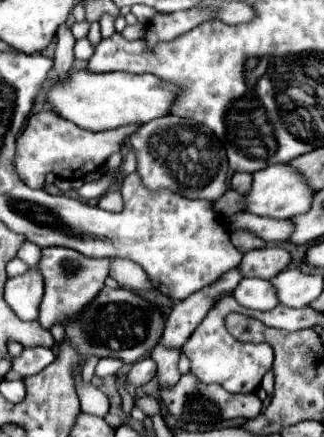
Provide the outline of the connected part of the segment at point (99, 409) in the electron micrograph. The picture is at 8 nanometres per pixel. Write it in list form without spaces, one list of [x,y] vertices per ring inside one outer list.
[[[81,369],[75,377],[76,391],[80,400],[81,411],[87,414],[105,417],[109,411],[109,400],[107,396],[91,383],[84,384],[81,381]]]

